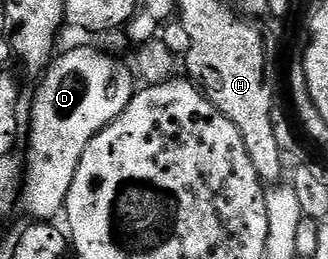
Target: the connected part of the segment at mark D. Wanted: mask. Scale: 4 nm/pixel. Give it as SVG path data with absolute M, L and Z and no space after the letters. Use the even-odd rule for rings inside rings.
M73 48L58 55L40 77L33 117L29 120L29 157L23 160L24 179L20 207L37 222L49 222L62 215L67 190L79 170L83 150L131 102L134 73L97 48Z

